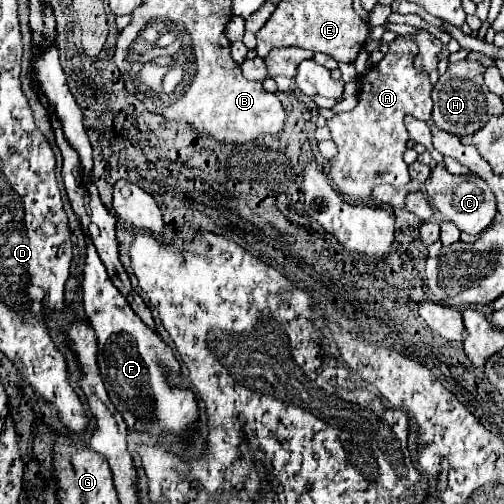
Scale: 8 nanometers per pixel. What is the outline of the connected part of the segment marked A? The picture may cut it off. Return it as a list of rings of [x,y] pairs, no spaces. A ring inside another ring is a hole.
[[[396,37],[390,43],[390,53],[378,63],[378,67],[372,67],[362,77],[358,107],[328,119],[328,129],[338,145],[338,155],[332,159],[330,167],[330,179],[334,189],[348,201],[366,201],[372,193],[372,187],[380,183],[402,187],[410,181],[408,165],[402,159],[406,141],[409,140],[404,117],[412,115],[418,119],[425,118],[425,121],[432,118],[432,83],[428,75],[420,75],[414,69],[412,57],[416,57],[414,41],[410,37]],[[354,131],[356,135],[350,137]]]

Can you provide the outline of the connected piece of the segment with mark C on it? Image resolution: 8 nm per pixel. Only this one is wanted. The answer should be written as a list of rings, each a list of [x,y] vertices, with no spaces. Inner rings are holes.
[[[436,165],[424,183],[424,191],[428,193],[432,207],[440,213],[442,219],[456,223],[458,229],[462,229],[464,233],[470,233],[470,235],[478,235],[486,227],[490,227],[496,213],[498,213],[492,189],[488,189],[488,185],[480,177],[476,177],[474,173],[452,175],[446,167]]]

